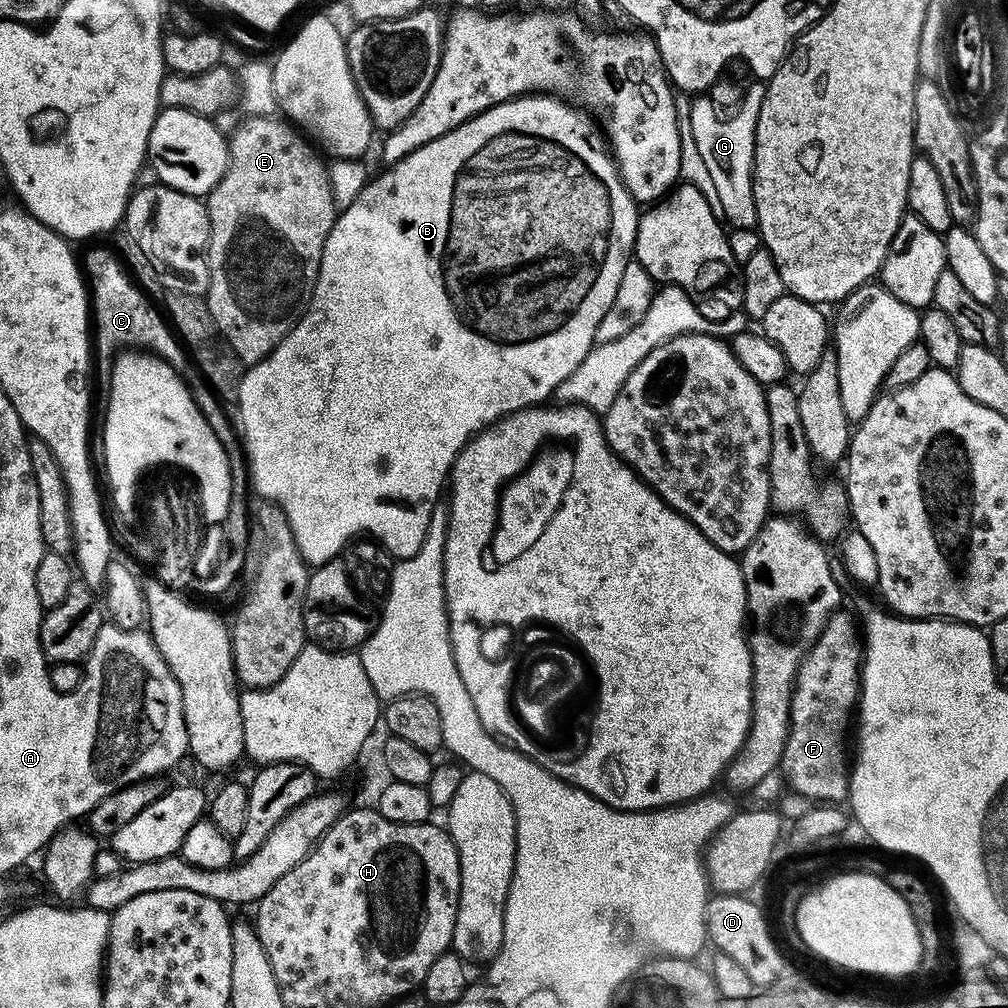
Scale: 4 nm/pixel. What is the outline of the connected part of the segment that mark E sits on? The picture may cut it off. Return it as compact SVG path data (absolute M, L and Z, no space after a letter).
M275 115L248 116L238 124L228 140L226 170L206 197L210 218L208 309L221 336L245 366L267 358L308 309L322 250L338 215L325 157L287 119L276 119Z

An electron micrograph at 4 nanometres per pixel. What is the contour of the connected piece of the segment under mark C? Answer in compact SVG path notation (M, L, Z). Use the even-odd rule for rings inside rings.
M92 248L82 256L82 268L90 289L90 312L94 317L95 355L97 352L104 366L108 366L121 350L143 350L162 357L171 368L184 370L189 367L186 349L161 309L152 305L155 303L130 275L121 257L113 249L112 252L108 248Z

